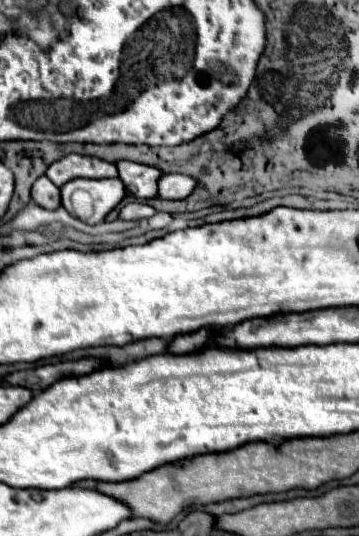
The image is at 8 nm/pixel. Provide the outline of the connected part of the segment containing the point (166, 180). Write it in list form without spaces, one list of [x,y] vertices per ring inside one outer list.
[[[164,174],[158,180],[158,198],[164,200],[182,200],[196,186],[196,180],[186,174]]]

